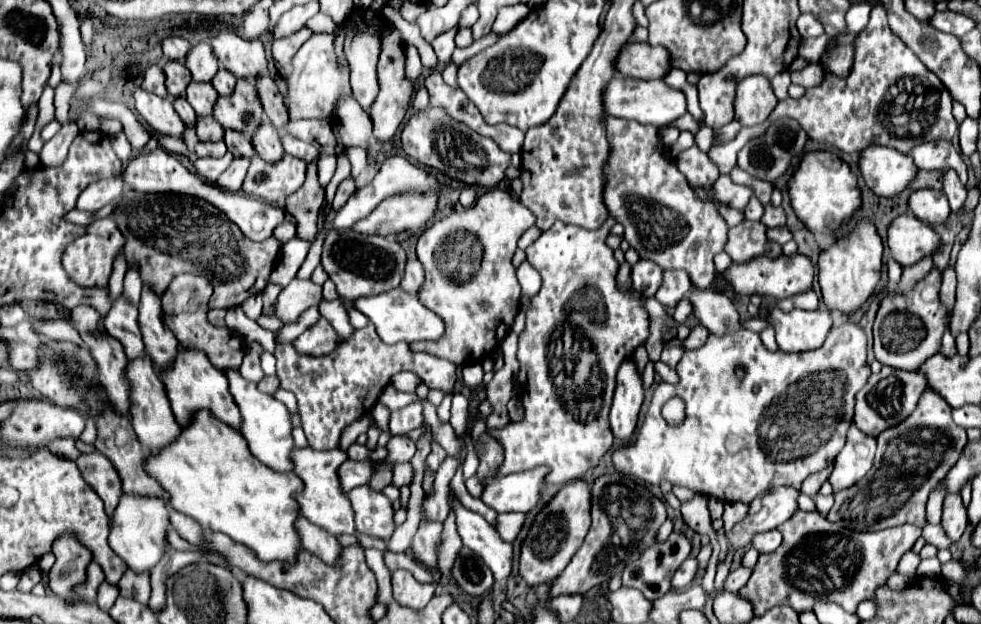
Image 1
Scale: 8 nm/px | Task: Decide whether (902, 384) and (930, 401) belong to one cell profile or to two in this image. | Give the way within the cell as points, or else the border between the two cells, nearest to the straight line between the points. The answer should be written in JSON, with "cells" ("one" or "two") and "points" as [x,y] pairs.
{"cells":"two","points":[[876,437],[880,436],[881,432],[904,422],[905,418],[908,418],[915,411],[920,397],[928,387]]}

